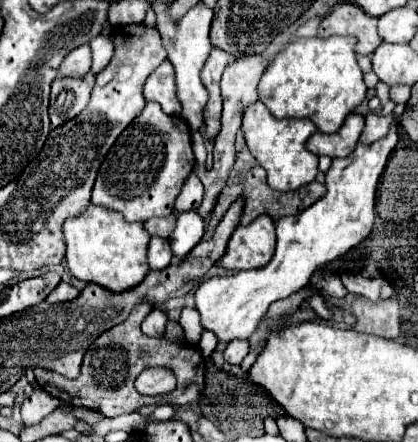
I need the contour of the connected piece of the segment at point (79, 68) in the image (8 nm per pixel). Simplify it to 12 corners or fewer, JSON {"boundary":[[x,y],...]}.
{"boundary":[[91,47],[73,49],[61,63],[61,77],[91,69]]}

